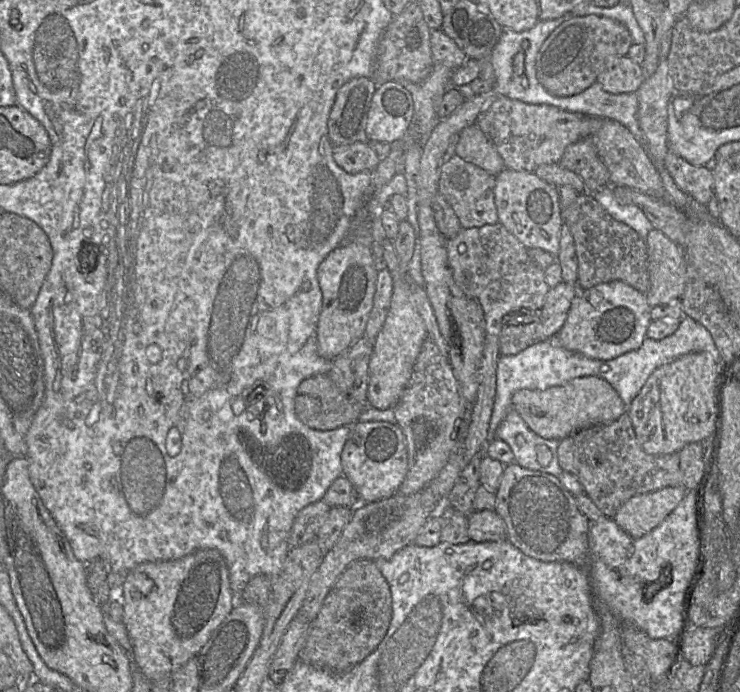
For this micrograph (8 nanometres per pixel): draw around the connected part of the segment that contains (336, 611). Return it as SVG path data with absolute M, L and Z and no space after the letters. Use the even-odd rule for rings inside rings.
M372 560L351 563L325 597L320 611L310 624L298 660L312 666L345 672L363 661L384 638L392 617L388 583Z

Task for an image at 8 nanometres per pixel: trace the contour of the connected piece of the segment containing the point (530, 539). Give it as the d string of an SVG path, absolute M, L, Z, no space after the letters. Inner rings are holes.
M513 462L504 467L495 496L494 510L505 524L507 540L523 554L543 562L568 562L588 569L590 521L557 477Z

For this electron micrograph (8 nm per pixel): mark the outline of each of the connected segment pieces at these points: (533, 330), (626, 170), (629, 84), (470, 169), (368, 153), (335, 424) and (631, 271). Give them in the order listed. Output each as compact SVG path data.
M522 308L505 315L501 322L499 353L516 355L537 342L538 312Z
M603 120L602 127L590 137L597 153L609 171L609 186L625 186L652 198L665 201L665 190L659 173L643 147L621 123Z
M624 56L608 60L596 82L610 94L624 94L636 93L644 80L641 66Z
M455 154L443 165L438 183L438 191L453 209L464 229L498 223L494 187L494 175Z
M367 141L333 146L332 153L337 165L349 174L373 171L380 162L379 156L369 147Z
M317 374L304 379L297 388L294 400L294 410L298 419L309 428L320 431L352 426L367 406L367 403L360 403L345 396L328 374Z
M590 193L578 195L563 211L563 223L574 239L579 289L585 291L617 280L646 295L649 289L647 247L636 231L614 220Z

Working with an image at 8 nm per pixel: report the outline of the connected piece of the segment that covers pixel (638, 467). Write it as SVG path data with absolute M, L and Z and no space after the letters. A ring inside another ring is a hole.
M627 413L617 420L579 430L559 441L557 456L563 471L573 474L602 514L613 518L629 498L669 486L682 486L679 453L650 455L639 445Z

